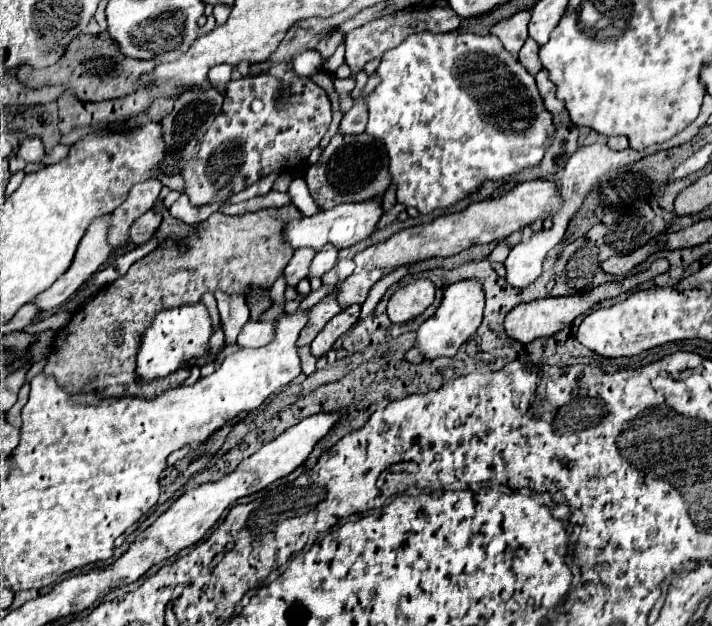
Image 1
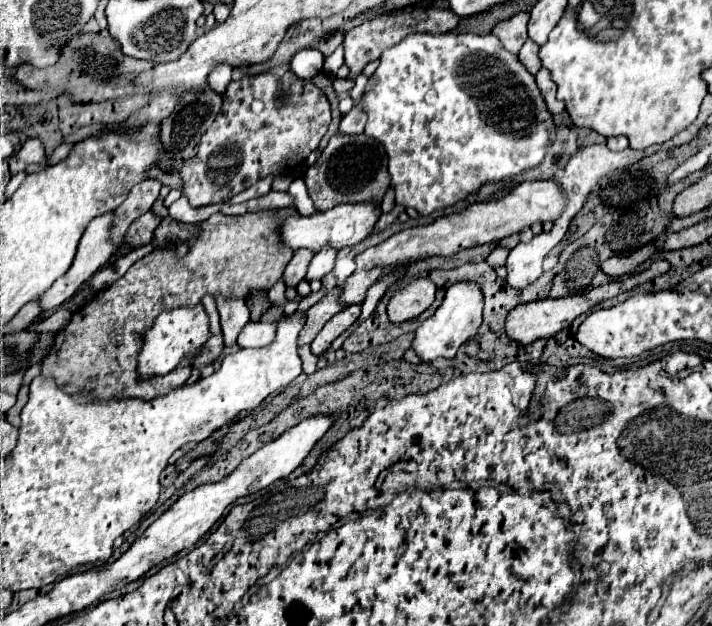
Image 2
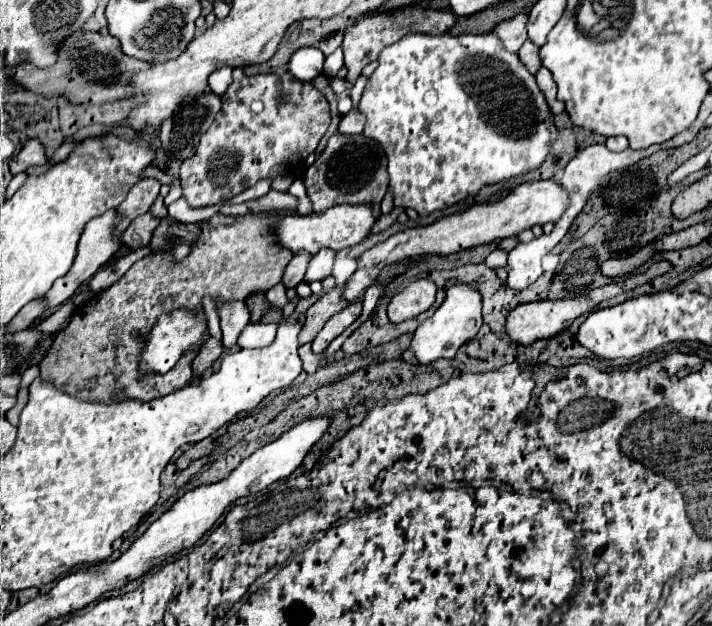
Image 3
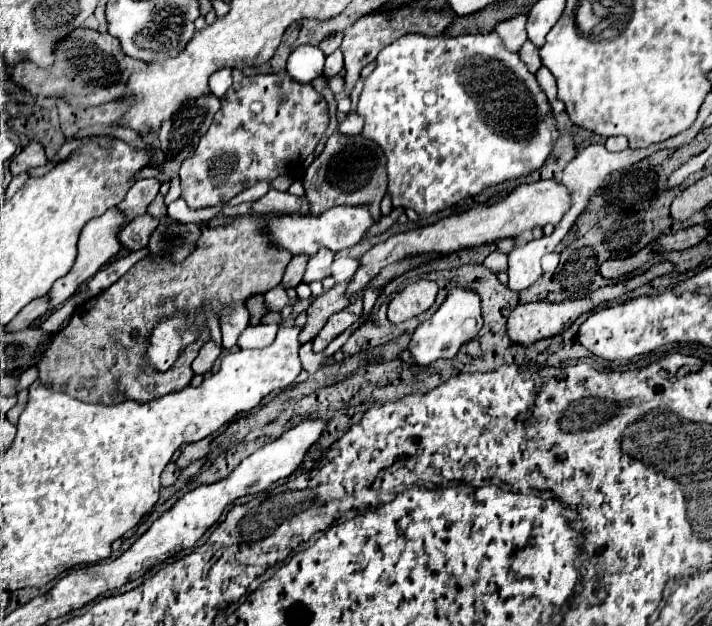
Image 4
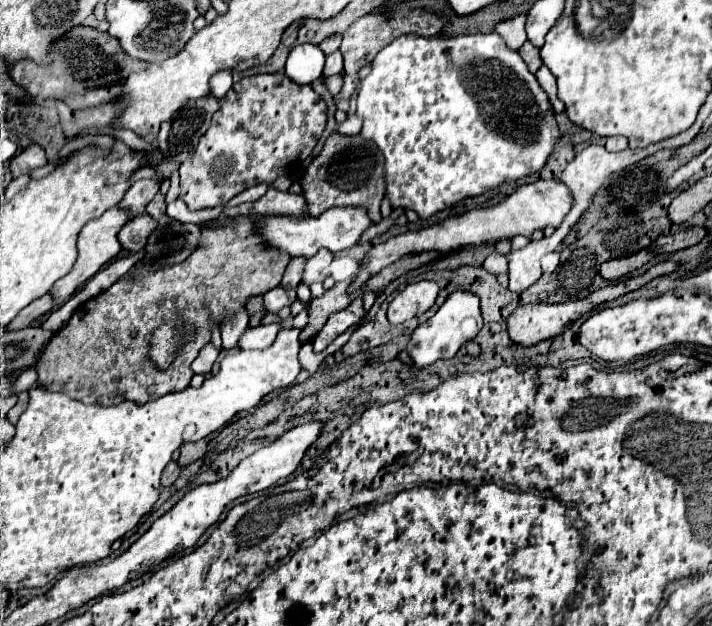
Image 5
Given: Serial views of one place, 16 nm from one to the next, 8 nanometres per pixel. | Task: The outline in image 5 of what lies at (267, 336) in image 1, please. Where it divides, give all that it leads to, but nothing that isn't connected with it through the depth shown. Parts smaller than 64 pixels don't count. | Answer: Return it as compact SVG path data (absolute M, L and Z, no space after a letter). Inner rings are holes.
M268 324L268 326L256 326L256 328L248 328L244 332L244 336L240 338L238 346L242 350L264 350L268 346L272 346L272 342L276 340L276 334L280 330L282 324Z

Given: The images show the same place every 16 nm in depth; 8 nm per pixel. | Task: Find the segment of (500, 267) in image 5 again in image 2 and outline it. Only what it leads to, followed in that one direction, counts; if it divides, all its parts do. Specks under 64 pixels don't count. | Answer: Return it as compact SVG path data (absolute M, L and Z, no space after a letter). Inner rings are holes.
M498 244L498 246L492 250L492 254L486 258L486 262L488 262L492 268L496 268L496 266L504 266L506 256L508 256L508 250L502 248L502 246Z

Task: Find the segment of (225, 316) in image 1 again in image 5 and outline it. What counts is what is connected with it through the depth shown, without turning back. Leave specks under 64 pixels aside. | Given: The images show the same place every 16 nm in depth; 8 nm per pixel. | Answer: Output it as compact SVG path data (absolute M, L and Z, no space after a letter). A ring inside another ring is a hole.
M240 310L236 316L232 316L232 320L224 320L224 324L222 324L222 346L224 346L224 350L236 348L240 336L246 332L246 328L248 328L246 310Z

